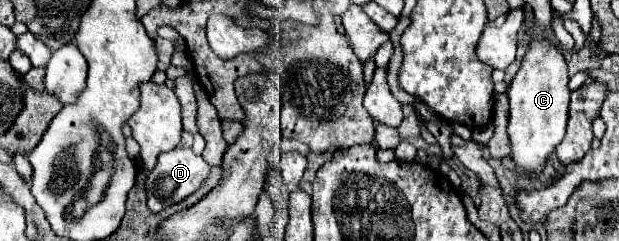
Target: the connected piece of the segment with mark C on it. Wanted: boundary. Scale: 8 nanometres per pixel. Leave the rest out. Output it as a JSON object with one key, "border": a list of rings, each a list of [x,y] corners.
{"border":[[[534,38],[522,58],[522,66],[510,82],[510,124],[508,136],[512,140],[514,162],[530,172],[542,170],[548,156],[554,152],[556,144],[564,138],[568,120],[568,66],[562,50],[554,46],[548,38]]]}

